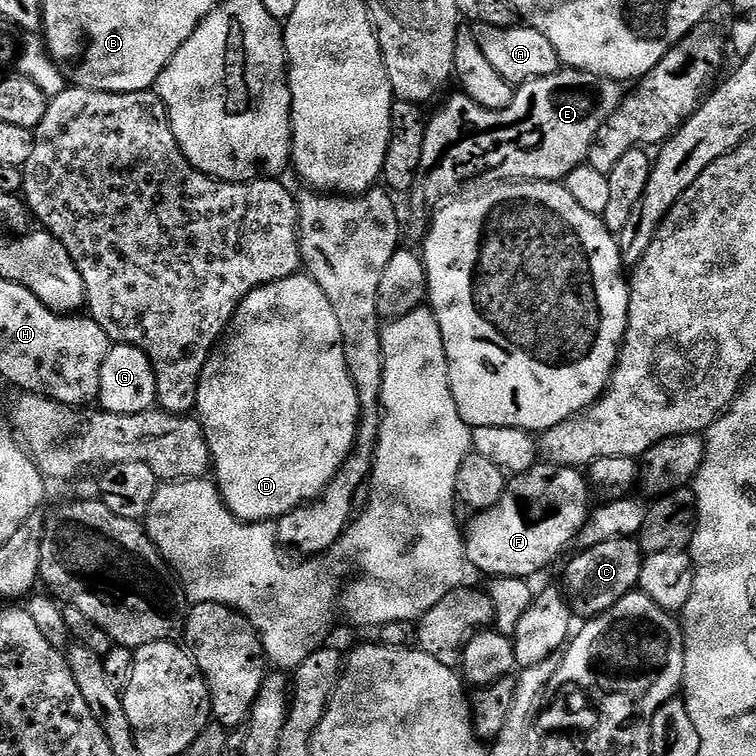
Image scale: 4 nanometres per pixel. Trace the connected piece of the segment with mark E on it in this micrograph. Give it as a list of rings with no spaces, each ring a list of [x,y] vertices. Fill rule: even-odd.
[[[561,67],[560,71],[537,80],[525,80],[515,89],[510,106],[502,110],[488,110],[478,106],[469,96],[452,96],[428,120],[426,138],[422,142],[420,175],[416,177],[415,196],[412,208],[424,212],[431,204],[447,201],[448,186],[460,188],[480,172],[480,163],[488,152],[488,168],[496,178],[513,180],[551,180],[564,182],[574,169],[588,158],[590,146],[596,140],[598,130],[618,110],[626,95],[621,81],[611,80],[586,70]]]

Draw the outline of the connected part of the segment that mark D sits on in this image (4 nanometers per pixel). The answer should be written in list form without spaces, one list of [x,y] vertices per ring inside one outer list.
[[[297,274],[290,278],[282,278],[278,282],[258,286],[250,290],[246,298],[242,298],[234,318],[228,323],[223,339],[213,348],[202,370],[196,391],[194,412],[208,440],[214,483],[219,488],[220,496],[226,502],[226,506],[237,518],[249,522],[275,522],[281,516],[299,508],[301,504],[320,499],[326,486],[330,486],[330,482],[338,474],[338,470],[344,465],[346,458],[352,452],[352,447],[356,444],[356,431],[360,428],[360,399],[358,390],[350,378],[350,370],[346,366],[346,350],[342,338],[342,326],[338,326],[338,314],[334,314],[334,306],[330,306],[330,298],[326,298],[322,286],[318,286],[316,280],[307,274]]]

